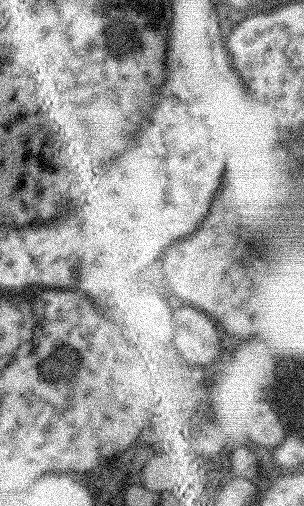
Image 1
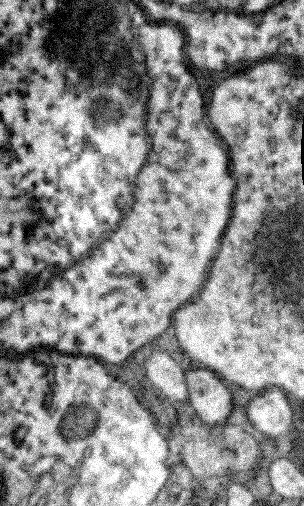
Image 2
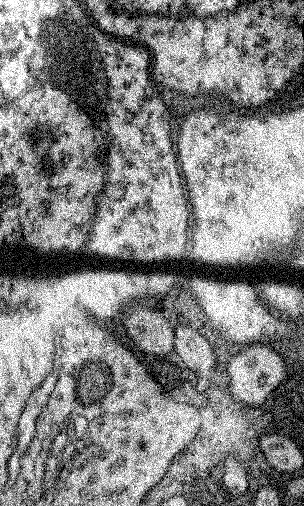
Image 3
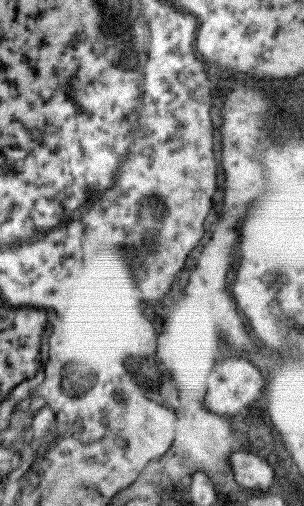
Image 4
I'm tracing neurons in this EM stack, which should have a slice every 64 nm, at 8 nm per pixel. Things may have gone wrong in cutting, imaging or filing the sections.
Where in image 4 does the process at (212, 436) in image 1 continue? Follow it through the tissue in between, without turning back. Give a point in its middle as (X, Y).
(203, 494)

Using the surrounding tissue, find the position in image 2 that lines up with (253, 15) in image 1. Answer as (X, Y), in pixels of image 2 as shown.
(231, 74)

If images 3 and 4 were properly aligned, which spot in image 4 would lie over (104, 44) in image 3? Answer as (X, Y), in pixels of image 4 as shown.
(154, 6)

